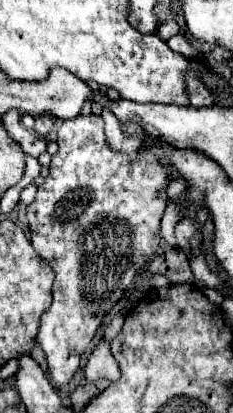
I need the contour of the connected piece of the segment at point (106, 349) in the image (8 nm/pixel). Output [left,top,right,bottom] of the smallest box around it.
[85,340,119,382]

